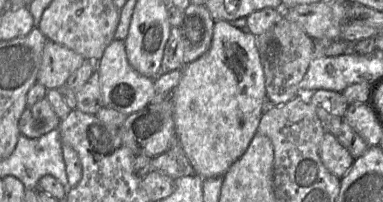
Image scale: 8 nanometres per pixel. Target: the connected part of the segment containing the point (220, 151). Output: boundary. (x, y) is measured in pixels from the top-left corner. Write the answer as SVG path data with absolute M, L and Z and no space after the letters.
M224 20L215 21L210 48L197 60L183 66L179 83L174 89L170 99L173 104L176 138L179 140L196 174L201 176L203 179L218 176L223 177L230 166L245 153L252 138L257 133L258 125L264 110L267 106L272 106L267 103L265 76L263 65L261 63L261 54L258 48L257 36L247 31L247 29L238 29L231 22Z

